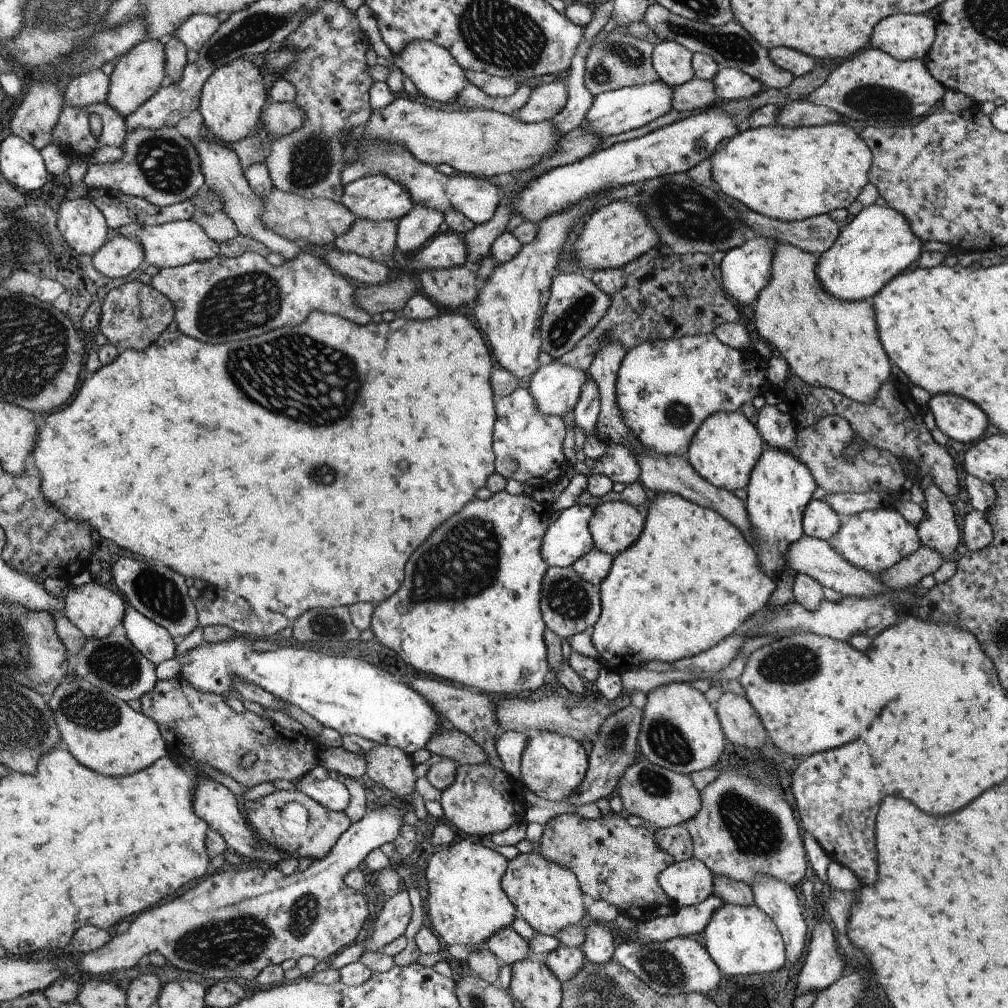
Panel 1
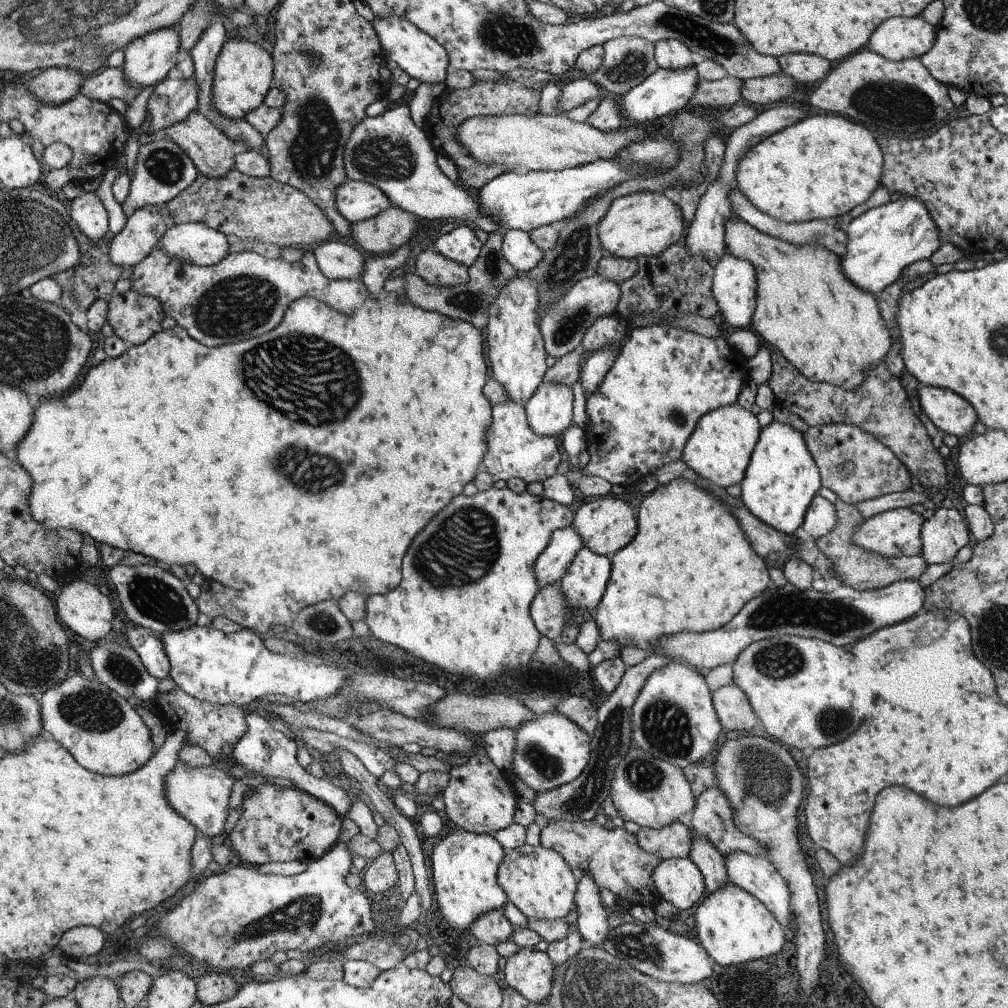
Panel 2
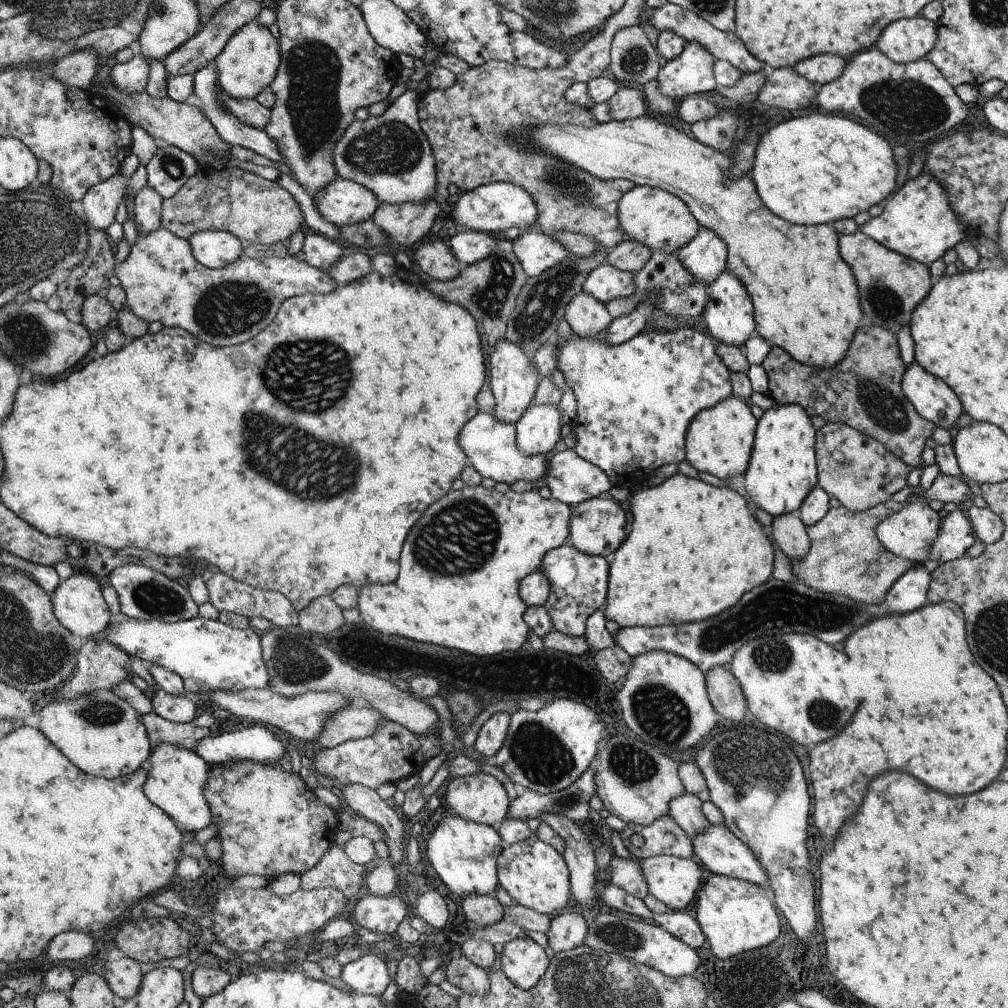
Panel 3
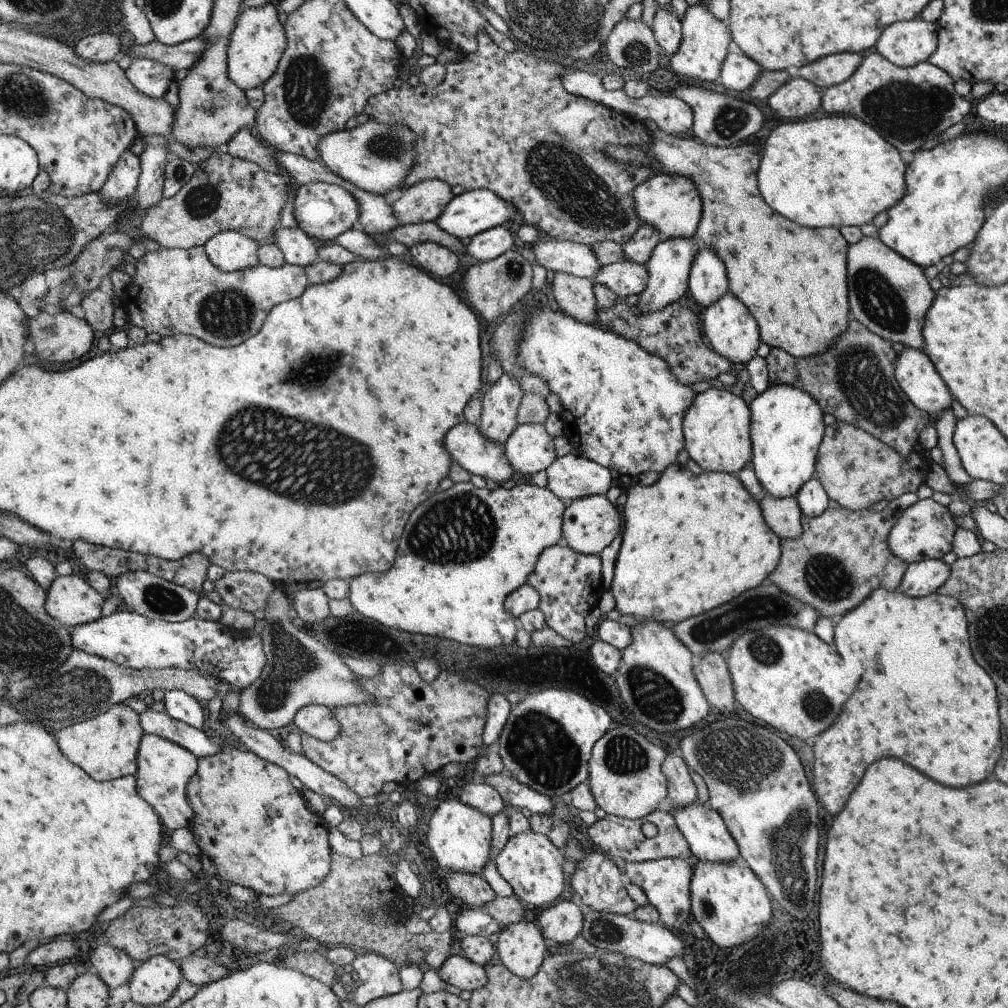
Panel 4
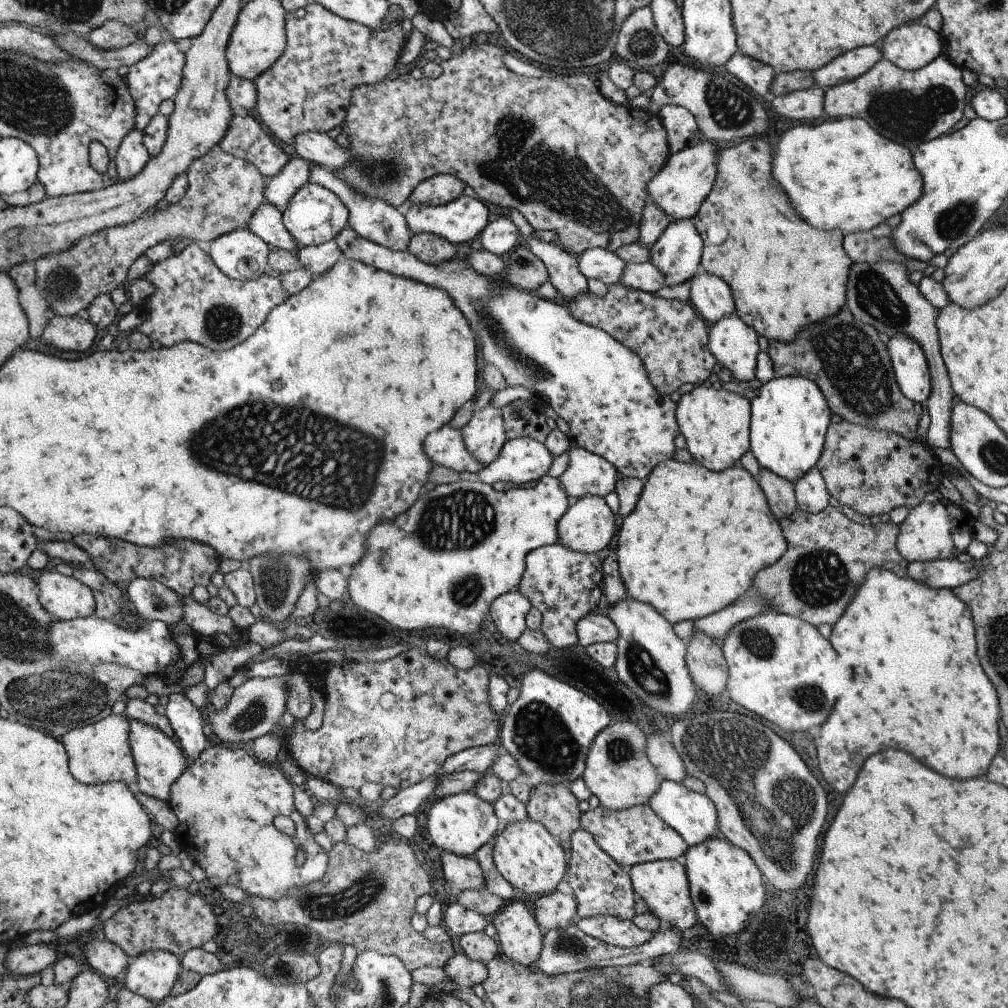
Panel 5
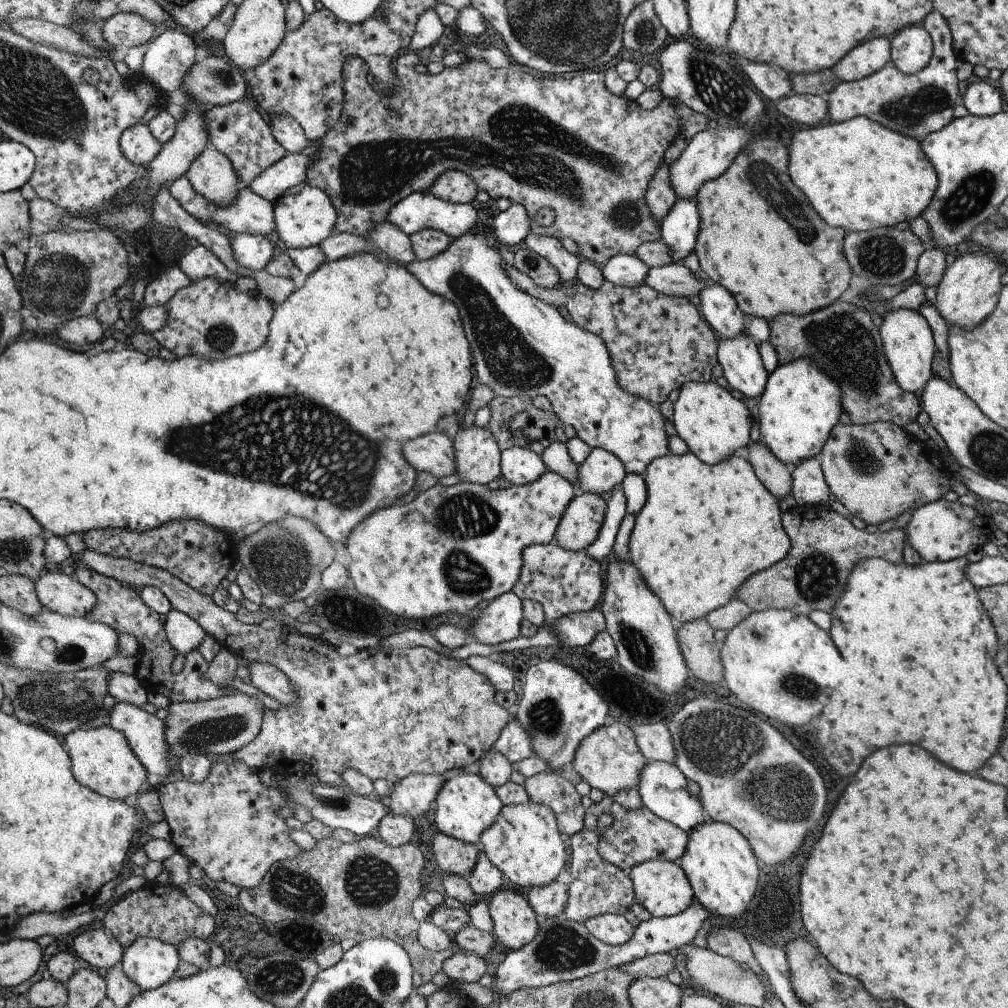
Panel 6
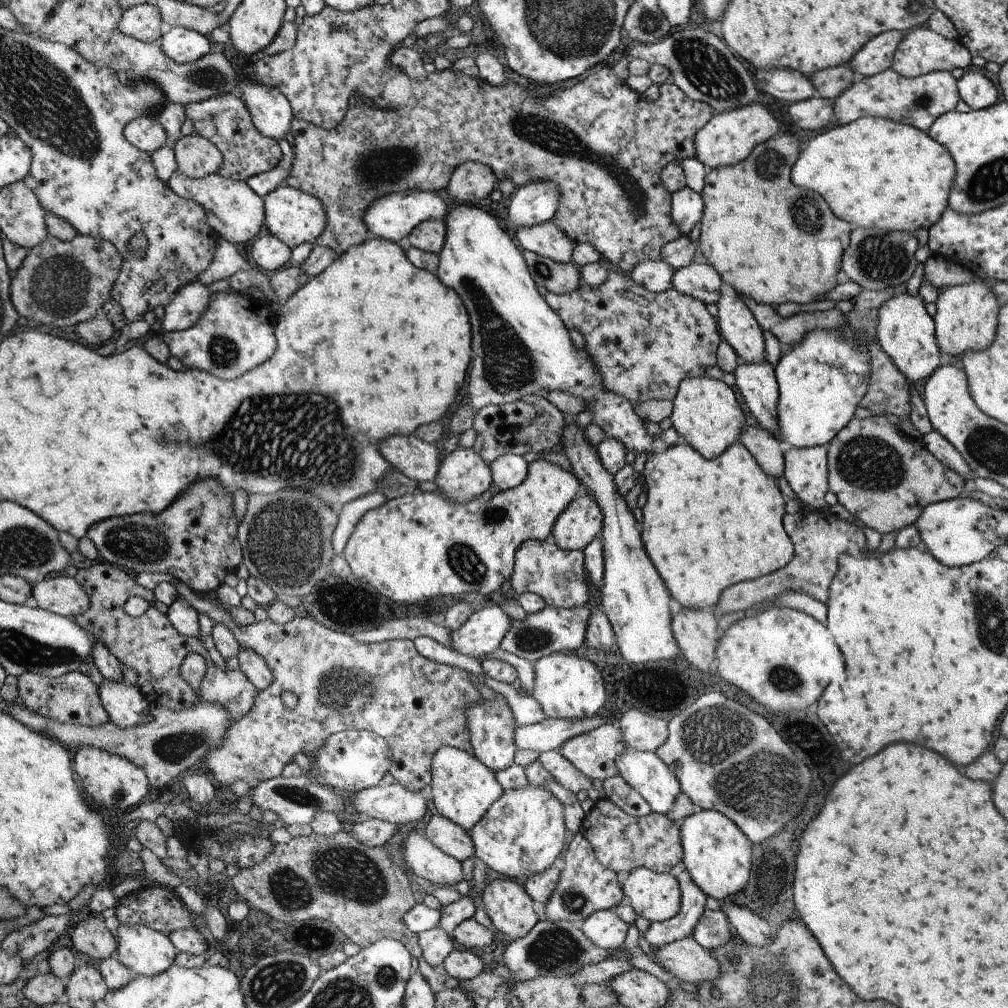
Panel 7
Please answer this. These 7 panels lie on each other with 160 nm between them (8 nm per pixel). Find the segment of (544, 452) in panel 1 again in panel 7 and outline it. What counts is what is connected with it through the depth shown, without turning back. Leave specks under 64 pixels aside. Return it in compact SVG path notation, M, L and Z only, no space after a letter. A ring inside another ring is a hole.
M392 435L380 444L380 452L392 468L418 483L434 481L439 472L440 444L427 443L416 435Z

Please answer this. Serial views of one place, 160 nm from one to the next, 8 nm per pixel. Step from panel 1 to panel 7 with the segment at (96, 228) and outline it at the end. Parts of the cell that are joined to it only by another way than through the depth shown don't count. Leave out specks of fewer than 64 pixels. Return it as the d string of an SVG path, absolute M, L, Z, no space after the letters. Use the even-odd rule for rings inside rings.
M142 115L126 126L126 137L136 148L152 154L162 148L168 140L167 129L154 116Z

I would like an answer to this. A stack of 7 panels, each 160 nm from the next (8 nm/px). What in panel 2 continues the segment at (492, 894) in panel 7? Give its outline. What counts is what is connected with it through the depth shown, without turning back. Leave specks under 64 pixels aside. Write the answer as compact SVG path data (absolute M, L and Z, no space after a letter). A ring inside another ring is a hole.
M522 947L522 950L508 958L501 979L528 1001L534 1004L547 1003L554 990L554 964L550 960L546 952L534 950L534 947Z

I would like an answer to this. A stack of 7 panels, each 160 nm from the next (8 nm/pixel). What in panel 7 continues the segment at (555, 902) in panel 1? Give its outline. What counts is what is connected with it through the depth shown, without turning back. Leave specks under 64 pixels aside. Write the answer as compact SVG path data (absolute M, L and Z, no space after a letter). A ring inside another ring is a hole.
M528 784L526 787L503 791L487 814L468 831L478 863L508 879L525 880L543 873L553 865L558 854L566 850L565 812L563 803L544 787Z

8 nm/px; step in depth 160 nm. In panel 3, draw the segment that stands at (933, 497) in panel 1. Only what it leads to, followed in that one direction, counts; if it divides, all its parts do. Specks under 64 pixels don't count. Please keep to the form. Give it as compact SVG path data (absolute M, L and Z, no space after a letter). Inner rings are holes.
M958 509L948 512L946 518L940 520L940 531L930 548L930 560L946 563L964 557L975 542L968 518Z

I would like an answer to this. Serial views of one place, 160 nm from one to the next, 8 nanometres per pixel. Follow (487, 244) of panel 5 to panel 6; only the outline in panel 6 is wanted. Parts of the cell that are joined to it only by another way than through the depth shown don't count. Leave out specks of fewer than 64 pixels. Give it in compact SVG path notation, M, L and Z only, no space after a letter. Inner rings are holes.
M512 203L507 210L498 214L490 231L494 239L502 244L521 244L532 231L527 208L520 203Z

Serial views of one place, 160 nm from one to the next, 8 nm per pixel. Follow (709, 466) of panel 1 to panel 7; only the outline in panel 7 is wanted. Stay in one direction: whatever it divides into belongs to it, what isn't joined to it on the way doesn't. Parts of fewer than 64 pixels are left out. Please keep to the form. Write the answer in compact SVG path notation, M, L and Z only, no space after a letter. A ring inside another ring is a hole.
M704 374L683 380L673 400L671 419L683 442L691 444L704 458L713 459L739 440L742 427L746 425L742 411L741 399L731 386Z

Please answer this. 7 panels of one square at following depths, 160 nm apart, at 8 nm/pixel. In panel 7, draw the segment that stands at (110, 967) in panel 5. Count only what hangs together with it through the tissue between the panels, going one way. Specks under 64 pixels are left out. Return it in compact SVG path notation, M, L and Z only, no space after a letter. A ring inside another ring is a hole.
M89 916L76 923L69 938L78 952L90 956L91 959L101 961L110 955L116 955L117 940L102 918Z

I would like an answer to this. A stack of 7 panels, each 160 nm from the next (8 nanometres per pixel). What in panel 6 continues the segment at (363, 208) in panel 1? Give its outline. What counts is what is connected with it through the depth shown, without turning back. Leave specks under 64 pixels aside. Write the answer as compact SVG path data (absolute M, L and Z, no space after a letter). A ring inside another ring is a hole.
M302 183L289 188L273 203L275 237L280 238L287 248L303 249L319 246L335 232L338 214L332 198L322 189Z

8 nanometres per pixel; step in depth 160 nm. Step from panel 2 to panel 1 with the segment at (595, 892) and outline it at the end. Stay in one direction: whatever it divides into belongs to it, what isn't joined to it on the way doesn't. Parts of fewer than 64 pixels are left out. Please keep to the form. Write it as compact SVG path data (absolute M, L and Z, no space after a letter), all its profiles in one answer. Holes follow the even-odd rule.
M595 922L585 928L585 939L581 944L586 960L602 964L613 959L615 942L604 922Z

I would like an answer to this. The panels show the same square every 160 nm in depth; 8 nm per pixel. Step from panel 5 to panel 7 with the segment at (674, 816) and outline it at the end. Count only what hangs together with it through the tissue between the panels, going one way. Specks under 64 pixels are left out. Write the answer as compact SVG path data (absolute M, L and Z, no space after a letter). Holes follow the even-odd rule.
M628 747L616 758L616 766L618 775L648 801L654 813L665 815L682 792L678 777L655 752Z

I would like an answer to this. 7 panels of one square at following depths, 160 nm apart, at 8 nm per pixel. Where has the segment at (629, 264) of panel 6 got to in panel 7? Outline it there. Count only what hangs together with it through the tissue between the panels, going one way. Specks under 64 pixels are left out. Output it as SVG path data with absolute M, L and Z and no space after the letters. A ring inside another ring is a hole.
M644 261L636 265L632 272L628 273L639 284L655 293L674 289L673 278L676 270L666 261Z

